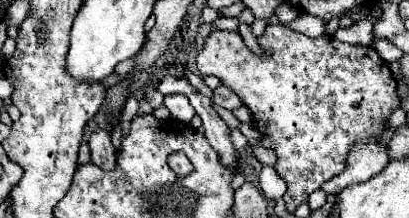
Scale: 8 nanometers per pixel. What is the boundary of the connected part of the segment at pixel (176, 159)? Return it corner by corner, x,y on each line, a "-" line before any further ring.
177,151
177,153
173,153
173,155
169,157
169,167
171,167
179,177
185,177
185,175
187,175
187,171
191,171
191,169
193,169
191,161
189,161
189,159
187,159
187,155
185,155
185,153
181,153
181,151

